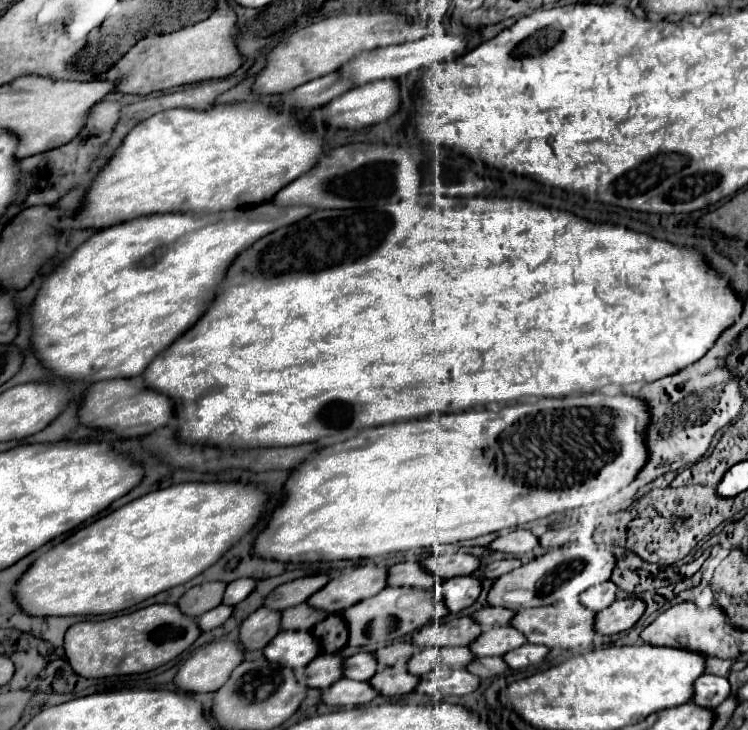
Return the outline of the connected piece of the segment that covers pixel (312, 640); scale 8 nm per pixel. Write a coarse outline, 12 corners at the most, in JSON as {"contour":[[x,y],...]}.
{"contour":[[280,631],[264,647],[266,659],[306,667],[320,651],[310,631]]}

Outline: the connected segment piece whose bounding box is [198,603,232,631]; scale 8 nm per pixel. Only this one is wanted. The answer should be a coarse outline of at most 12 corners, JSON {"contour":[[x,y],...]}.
{"contour":[[222,603],[198,619],[202,631],[220,627],[232,607]]}

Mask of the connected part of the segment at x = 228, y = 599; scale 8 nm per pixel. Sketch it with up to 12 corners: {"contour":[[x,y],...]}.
{"contour":[[246,577],[226,587],[224,603],[232,607],[254,591],[258,579]]}

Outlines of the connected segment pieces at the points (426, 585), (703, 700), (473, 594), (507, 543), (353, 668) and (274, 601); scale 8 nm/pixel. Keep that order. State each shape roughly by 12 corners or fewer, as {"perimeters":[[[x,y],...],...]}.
{"perimeters":[[[420,561],[390,567],[388,585],[436,589],[442,581]],[[702,675],[696,683],[694,703],[718,707],[730,697],[726,677]],[[476,575],[446,579],[438,587],[446,607],[458,613],[482,593]],[[516,529],[490,543],[496,551],[526,553],[538,545],[530,529]],[[374,653],[346,659],[344,677],[370,681],[378,665]],[[326,573],[288,581],[266,597],[264,605],[284,611],[320,591]]]}

